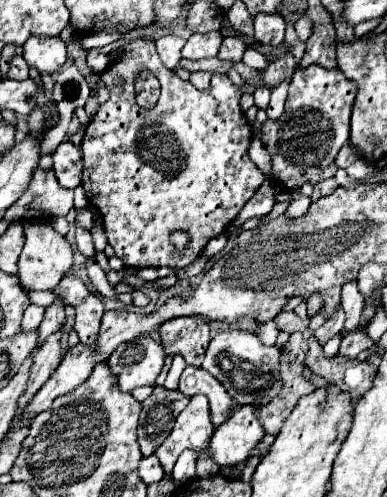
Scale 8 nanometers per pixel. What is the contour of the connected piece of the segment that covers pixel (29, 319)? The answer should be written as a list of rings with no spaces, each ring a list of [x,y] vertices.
[[[30,305],[26,311],[24,311],[24,317],[22,317],[22,325],[20,329],[22,331],[34,331],[40,321],[44,317],[44,307],[36,307],[36,305]]]

